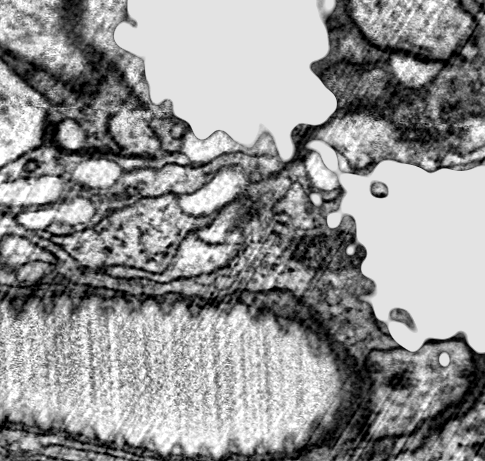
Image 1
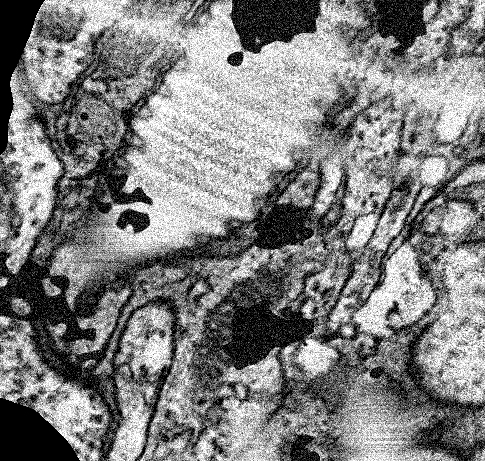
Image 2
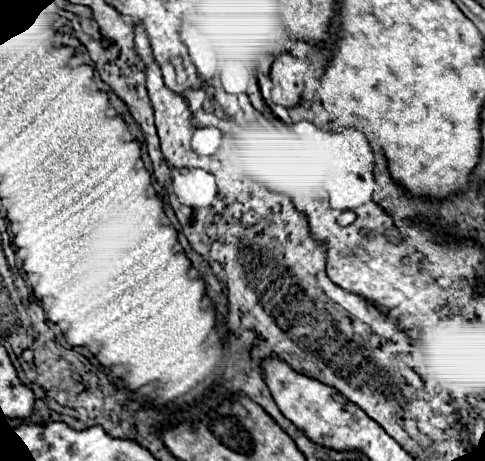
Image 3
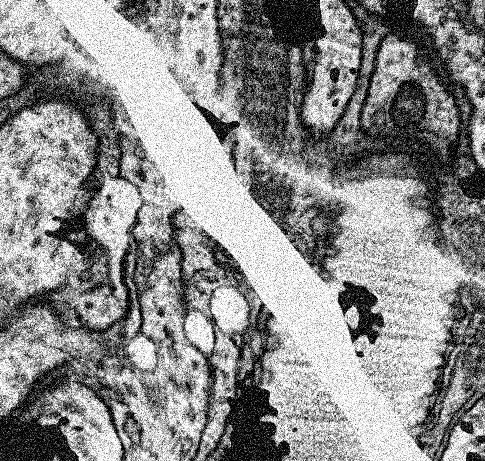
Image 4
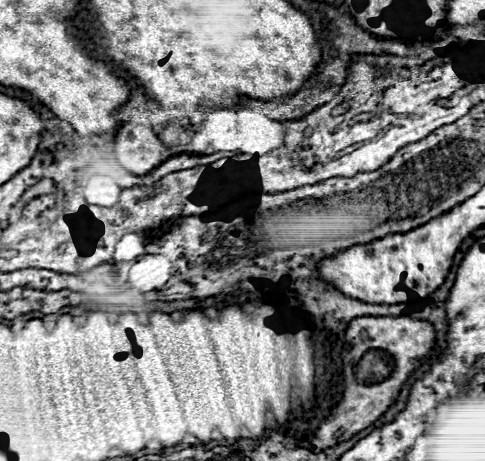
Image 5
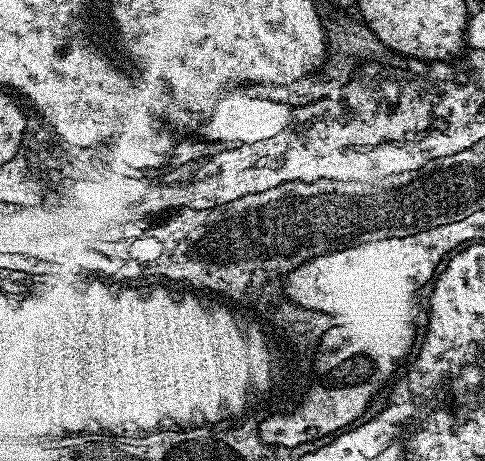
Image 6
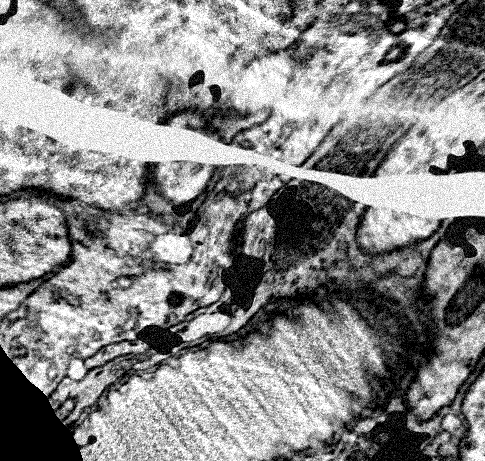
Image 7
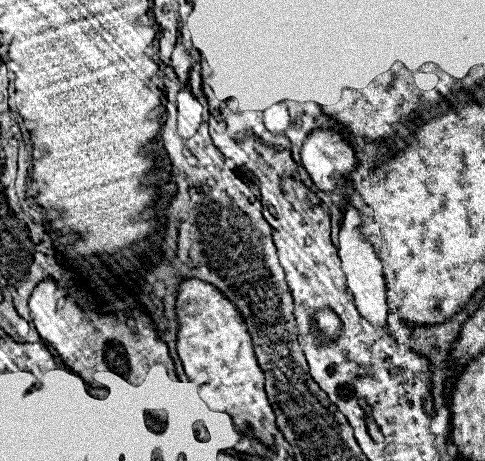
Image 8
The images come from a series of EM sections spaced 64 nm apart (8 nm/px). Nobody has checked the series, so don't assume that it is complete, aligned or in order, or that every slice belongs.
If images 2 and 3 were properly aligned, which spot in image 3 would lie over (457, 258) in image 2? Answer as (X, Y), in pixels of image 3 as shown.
(330, 84)

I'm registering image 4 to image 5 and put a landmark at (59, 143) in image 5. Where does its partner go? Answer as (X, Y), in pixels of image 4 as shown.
(93, 371)

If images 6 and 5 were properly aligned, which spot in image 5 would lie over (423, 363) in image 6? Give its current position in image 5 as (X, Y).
(435, 362)

